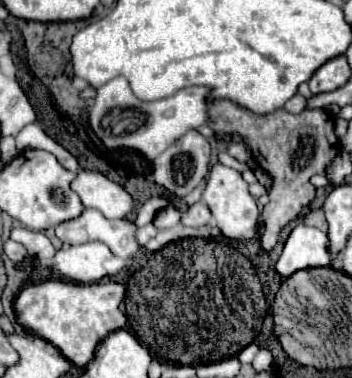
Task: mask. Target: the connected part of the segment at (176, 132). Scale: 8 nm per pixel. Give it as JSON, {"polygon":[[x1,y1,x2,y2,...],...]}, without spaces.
{"polygon":[[116,77,98,89,98,95,88,109,88,121,92,131,108,149,136,149,144,157,152,159,158,157,168,145,172,145,172,141,182,137,186,131,206,123,206,97,208,89,204,87,184,87,168,99,142,103,134,97,128,81,124,77]]}

